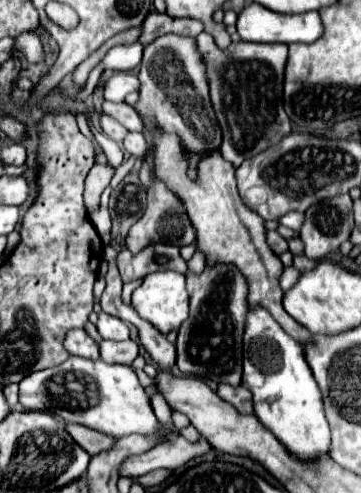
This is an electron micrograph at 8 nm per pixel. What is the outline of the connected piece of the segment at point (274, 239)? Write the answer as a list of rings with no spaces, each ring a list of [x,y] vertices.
[[[267,231],[267,243],[275,255],[287,251],[287,241],[277,231]]]

